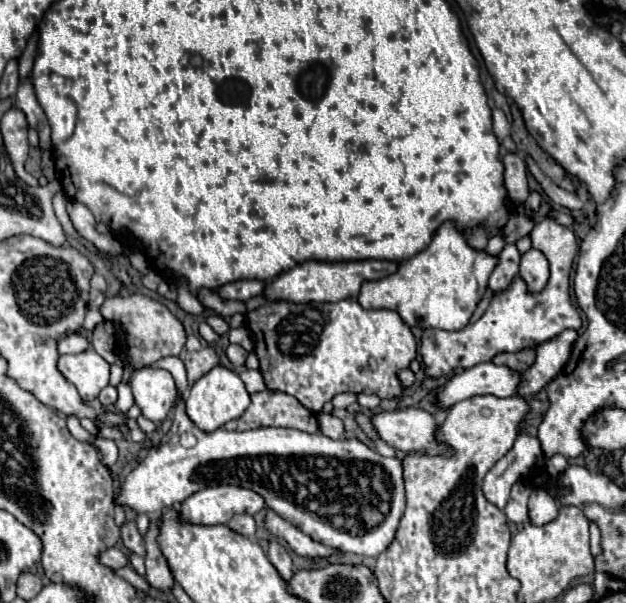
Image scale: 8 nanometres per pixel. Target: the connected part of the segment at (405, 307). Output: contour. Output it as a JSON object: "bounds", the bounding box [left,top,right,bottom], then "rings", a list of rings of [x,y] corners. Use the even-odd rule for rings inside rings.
{"bounds":[356,222,498,330],"rings":[[[444,222],[434,234],[430,246],[416,256],[398,262],[394,274],[380,280],[366,280],[356,302],[366,310],[394,310],[408,326],[418,326],[422,330],[462,330],[484,296],[488,276],[496,264],[498,258],[486,252],[476,252],[468,246],[464,234],[456,230],[454,222]]]}

